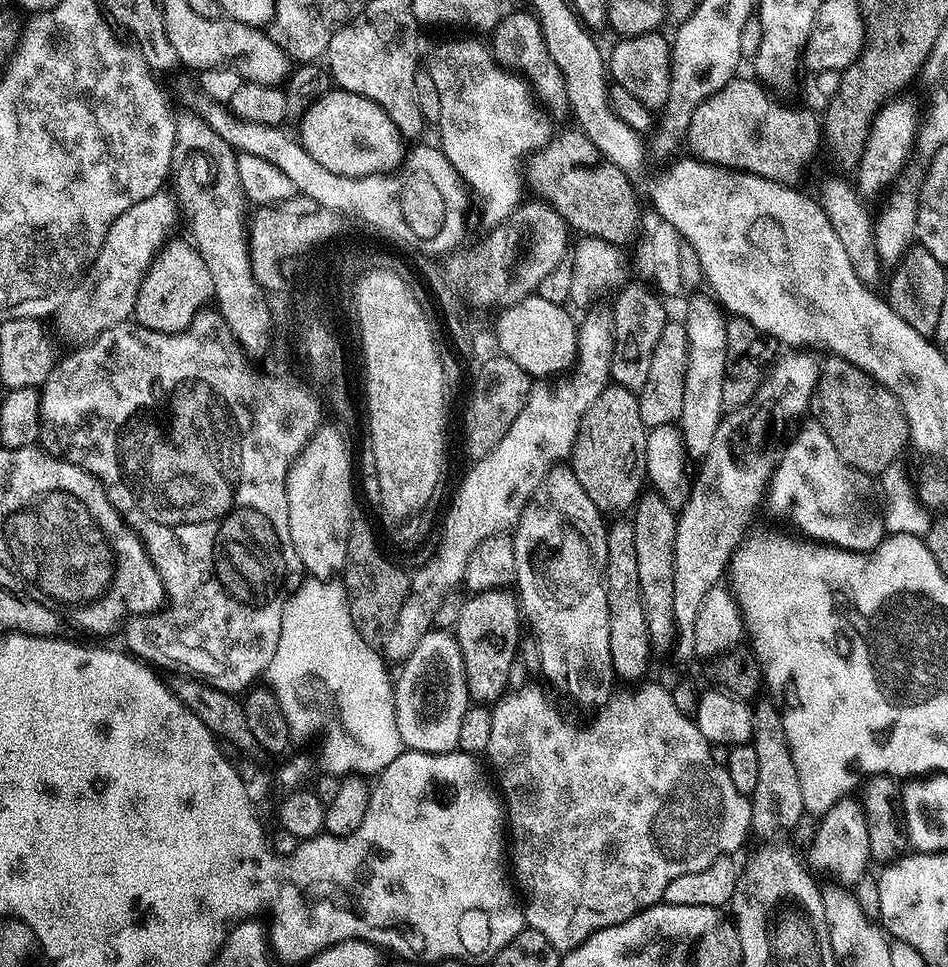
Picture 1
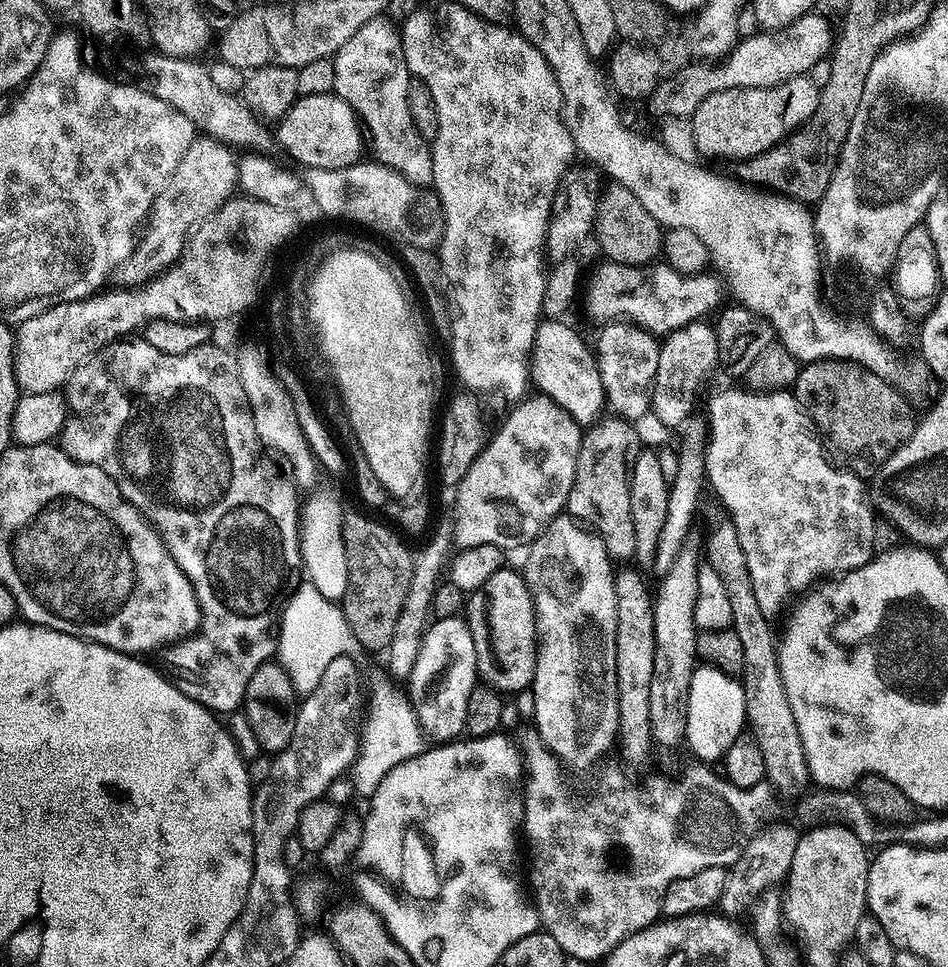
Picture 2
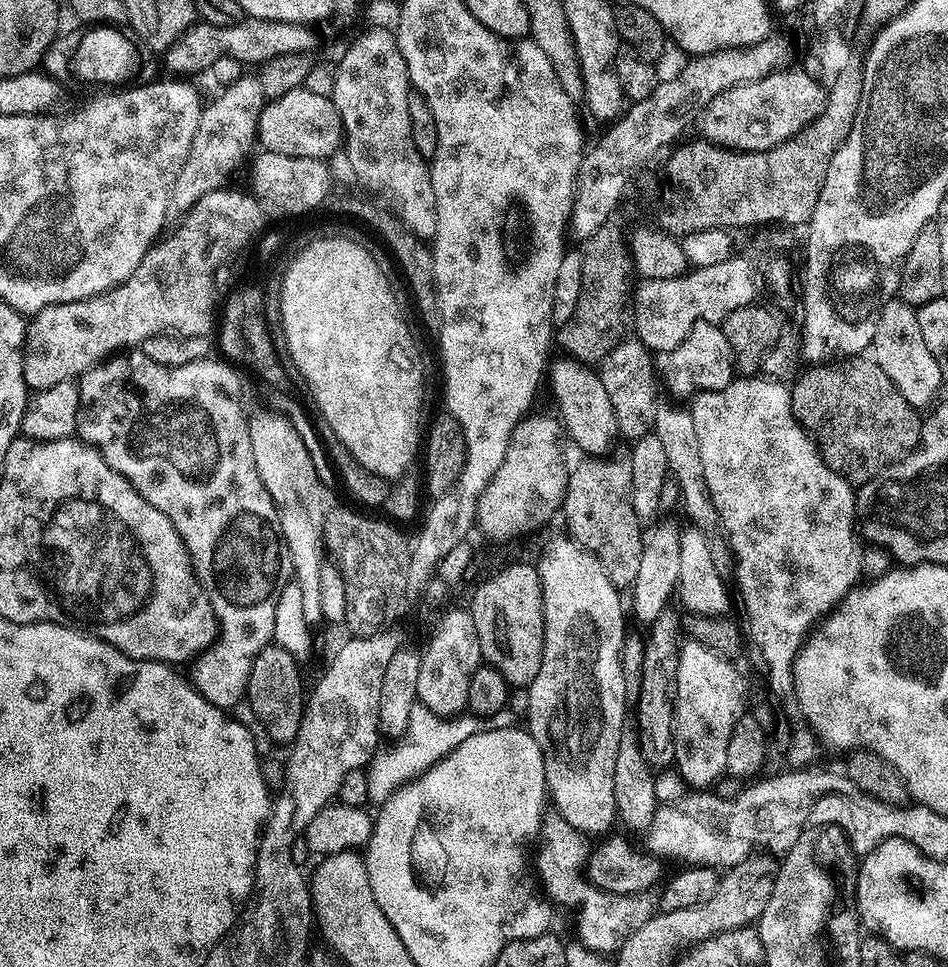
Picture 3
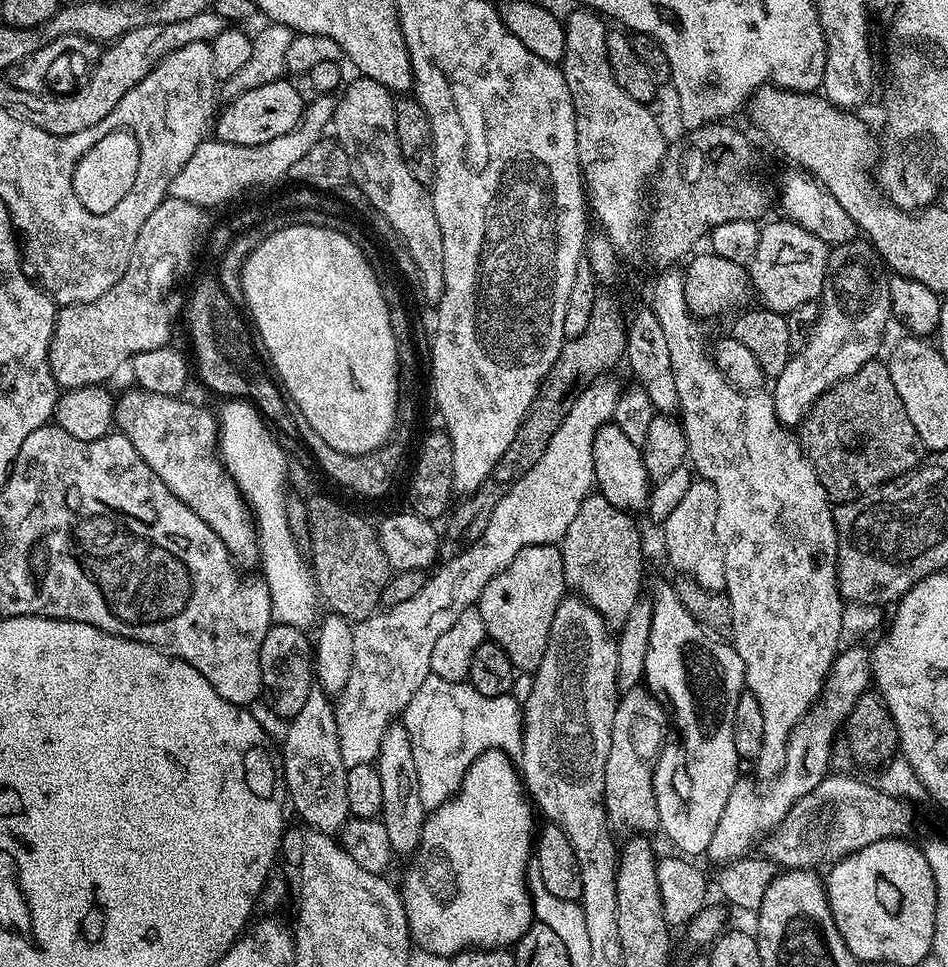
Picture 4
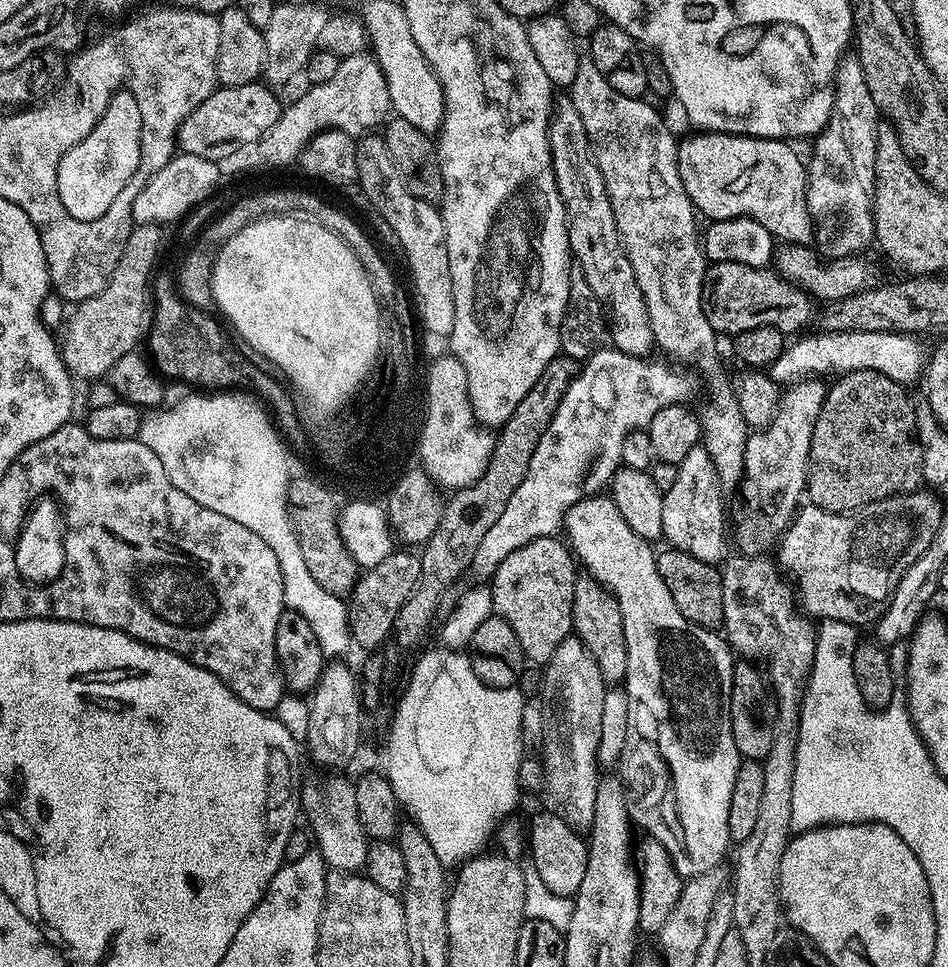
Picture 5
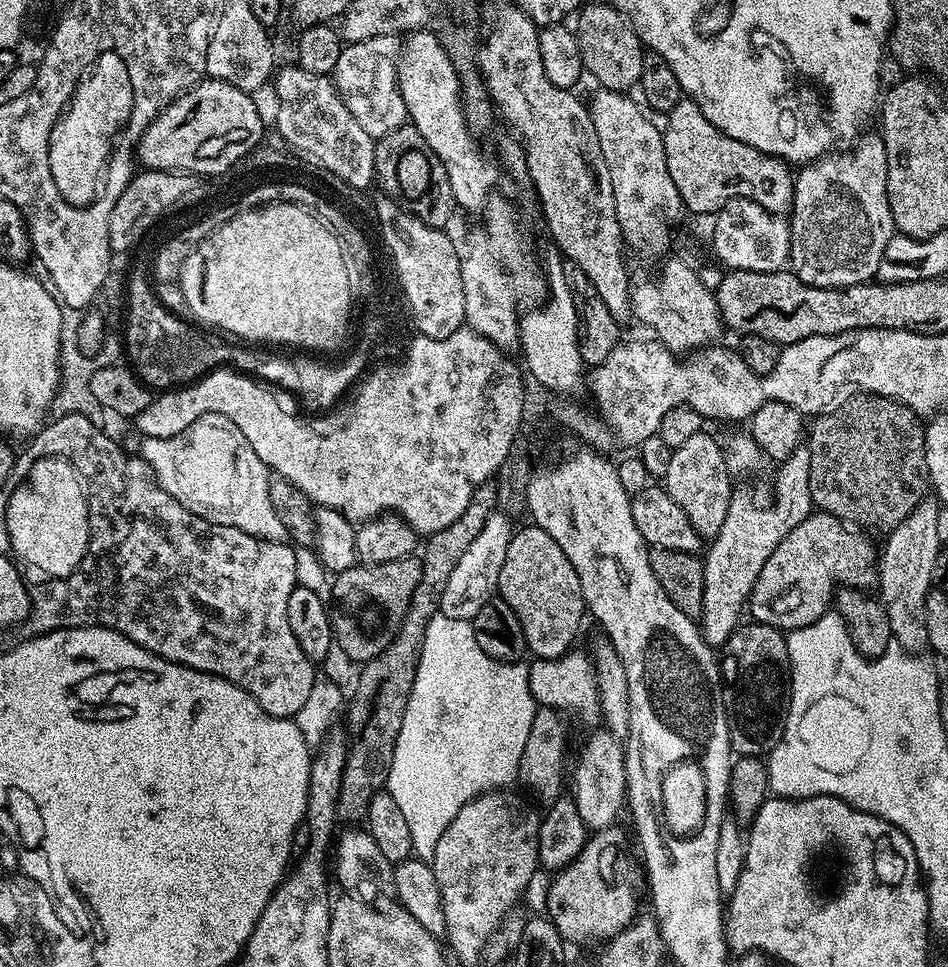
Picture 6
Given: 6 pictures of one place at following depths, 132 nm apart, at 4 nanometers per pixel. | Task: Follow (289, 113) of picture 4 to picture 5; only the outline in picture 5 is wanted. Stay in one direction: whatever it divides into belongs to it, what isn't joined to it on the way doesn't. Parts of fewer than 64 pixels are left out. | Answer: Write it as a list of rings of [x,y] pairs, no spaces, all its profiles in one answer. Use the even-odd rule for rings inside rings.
[[[264,82],[233,88],[217,87],[210,98],[206,98],[206,102],[193,110],[186,122],[182,122],[178,137],[179,151],[207,160],[221,160],[234,154],[238,146],[246,146],[246,142],[258,142],[258,138],[262,138],[262,134],[278,122],[282,111],[282,103],[271,91],[275,92]]]

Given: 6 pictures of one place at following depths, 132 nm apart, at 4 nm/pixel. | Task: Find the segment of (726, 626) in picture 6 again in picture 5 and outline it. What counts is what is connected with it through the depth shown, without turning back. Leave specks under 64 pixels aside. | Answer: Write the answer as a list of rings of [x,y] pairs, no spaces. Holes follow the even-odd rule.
[[[809,378],[789,384],[780,393],[780,405],[776,417],[765,428],[753,431],[746,442],[744,451],[744,474],[738,492],[744,495],[744,505],[740,508],[740,540],[752,554],[764,554],[768,547],[775,545],[783,536],[785,528],[792,523],[802,504],[802,497],[808,483],[808,459],[810,458],[810,438],[814,438],[814,422],[822,410],[826,384],[823,379]]]

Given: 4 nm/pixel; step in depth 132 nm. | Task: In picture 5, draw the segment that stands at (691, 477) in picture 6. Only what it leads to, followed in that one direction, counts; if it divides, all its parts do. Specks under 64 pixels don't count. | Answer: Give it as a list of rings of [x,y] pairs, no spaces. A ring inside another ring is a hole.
[[[697,446],[686,454],[686,458],[682,458],[682,462],[677,464],[674,484],[663,494],[663,539],[668,540],[667,543],[673,548],[686,554],[694,554],[694,558],[702,558],[702,562],[723,565],[730,552],[728,532],[724,529],[726,492],[718,478],[718,470],[714,470],[714,462],[706,449]]]

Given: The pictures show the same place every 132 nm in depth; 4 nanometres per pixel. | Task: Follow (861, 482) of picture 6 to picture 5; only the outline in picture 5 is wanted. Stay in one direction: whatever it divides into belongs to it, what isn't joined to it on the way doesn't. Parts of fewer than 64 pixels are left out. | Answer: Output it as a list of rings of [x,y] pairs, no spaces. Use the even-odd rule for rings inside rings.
[[[874,370],[845,372],[836,385],[824,394],[818,422],[814,422],[814,438],[810,438],[808,483],[806,496],[827,512],[855,512],[870,502],[885,500],[921,487],[922,450],[916,436],[917,409],[907,396],[905,385],[894,382],[886,374]]]

